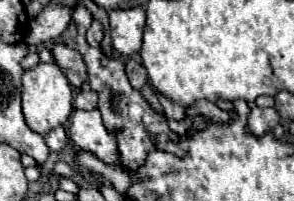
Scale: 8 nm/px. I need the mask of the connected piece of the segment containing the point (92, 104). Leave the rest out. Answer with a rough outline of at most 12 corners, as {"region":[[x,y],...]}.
{"region":[[89,87],[79,91],[77,109],[95,109],[97,93]]}

